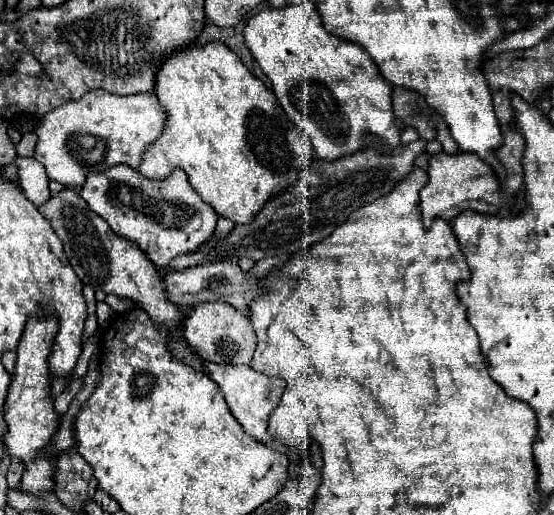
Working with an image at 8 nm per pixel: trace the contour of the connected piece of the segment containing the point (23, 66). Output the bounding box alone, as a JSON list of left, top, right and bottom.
[17,55,41,75]

